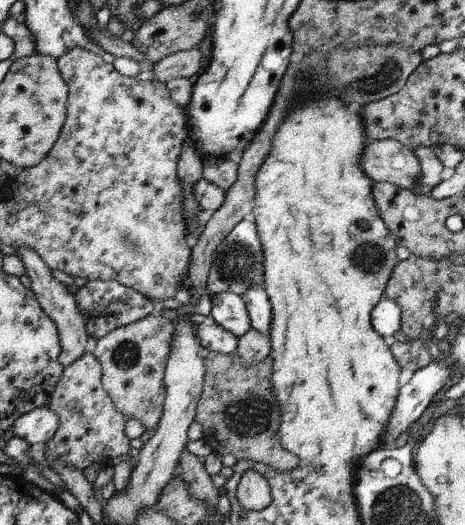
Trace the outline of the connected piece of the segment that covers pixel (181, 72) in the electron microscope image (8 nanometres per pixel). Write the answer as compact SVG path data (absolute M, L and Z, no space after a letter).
M199 46L188 51L179 51L154 63L151 69L154 75L153 81L168 83L174 78L191 78L197 74L200 66Z

